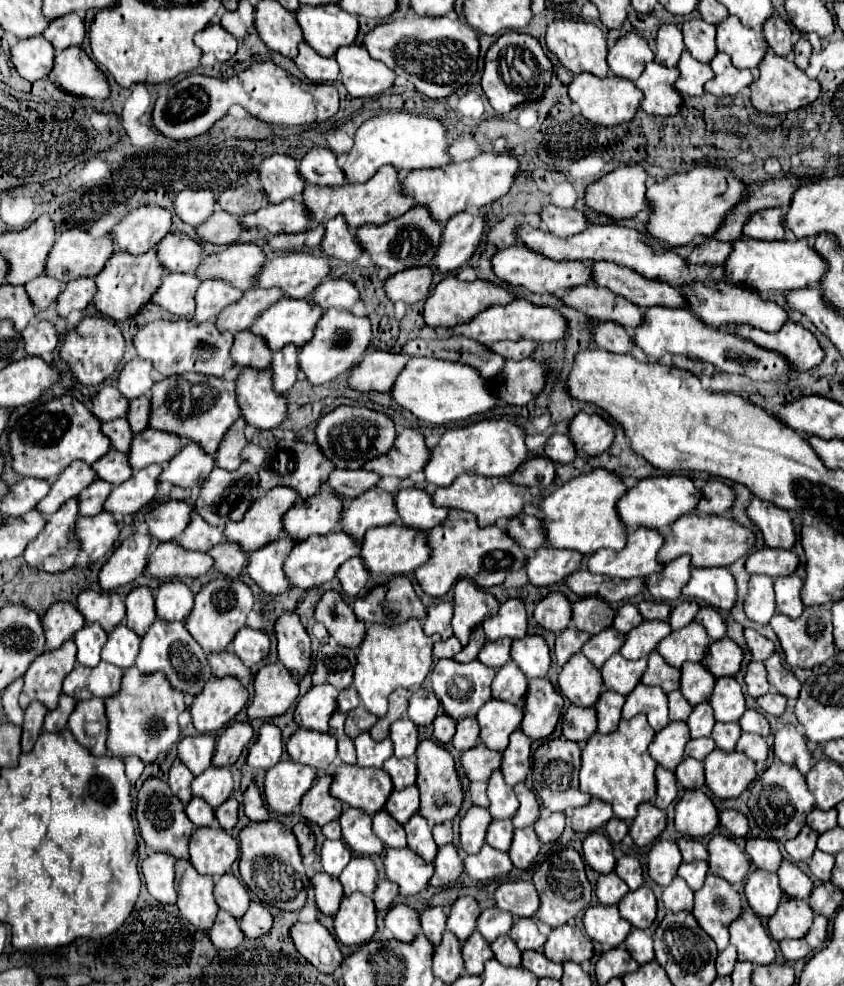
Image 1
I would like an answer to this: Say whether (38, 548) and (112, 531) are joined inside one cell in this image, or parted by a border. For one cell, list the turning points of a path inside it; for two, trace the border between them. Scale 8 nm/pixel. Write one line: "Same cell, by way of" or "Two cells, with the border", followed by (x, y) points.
Two cells, with the border (79, 516), (77, 517), (75, 523), (74, 533), (76, 535), (76, 540), (80, 543), (81, 553)

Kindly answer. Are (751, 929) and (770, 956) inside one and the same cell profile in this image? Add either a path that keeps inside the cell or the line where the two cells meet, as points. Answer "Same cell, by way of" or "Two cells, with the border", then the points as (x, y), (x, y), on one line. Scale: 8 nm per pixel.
Same cell, by way of (760, 943)

